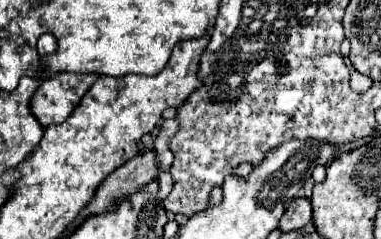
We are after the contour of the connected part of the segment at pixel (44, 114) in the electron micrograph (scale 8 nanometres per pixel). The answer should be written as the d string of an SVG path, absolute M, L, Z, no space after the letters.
M55 75L55 79L45 79L31 97L31 113L43 127L63 123L95 81L97 75Z

